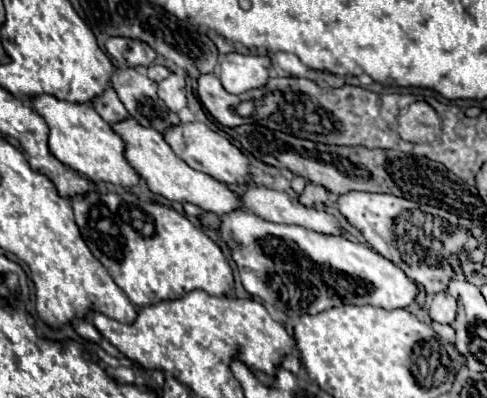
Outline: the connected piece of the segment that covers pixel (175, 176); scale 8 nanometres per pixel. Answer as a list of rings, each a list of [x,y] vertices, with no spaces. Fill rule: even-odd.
[[[131,118],[131,120],[123,120],[123,124],[113,124],[113,130],[127,142],[125,156],[127,156],[129,164],[139,172],[139,176],[149,184],[151,192],[155,192],[171,202],[191,202],[191,204],[195,204],[207,212],[215,212],[219,216],[245,208],[241,196],[235,194],[233,190],[229,190],[227,184],[215,180],[209,174],[189,168],[179,156],[175,156],[175,152],[169,148],[169,144],[163,140],[163,136],[159,132],[155,132],[153,128],[143,128],[137,120]]]

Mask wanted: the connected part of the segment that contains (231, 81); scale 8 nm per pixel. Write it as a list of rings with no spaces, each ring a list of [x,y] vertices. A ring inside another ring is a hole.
[[[231,52],[221,62],[221,84],[229,94],[243,94],[247,90],[267,84],[271,60],[267,56]]]

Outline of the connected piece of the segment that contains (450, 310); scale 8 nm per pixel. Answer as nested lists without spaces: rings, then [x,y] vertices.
[[[439,292],[429,302],[429,314],[439,324],[451,324],[457,316],[457,300],[447,292]]]

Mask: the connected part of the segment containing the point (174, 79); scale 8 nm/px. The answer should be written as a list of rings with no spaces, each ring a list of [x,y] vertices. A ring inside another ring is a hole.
[[[171,74],[167,80],[159,82],[159,98],[171,108],[173,112],[179,112],[187,106],[185,100],[185,80],[177,74]]]

